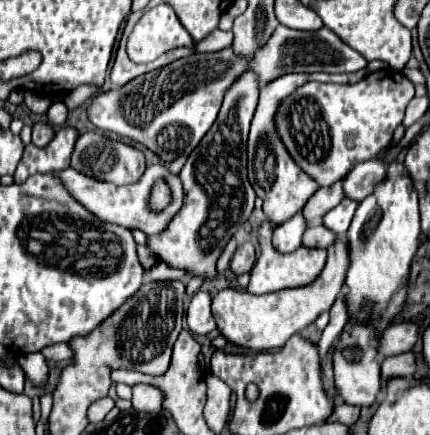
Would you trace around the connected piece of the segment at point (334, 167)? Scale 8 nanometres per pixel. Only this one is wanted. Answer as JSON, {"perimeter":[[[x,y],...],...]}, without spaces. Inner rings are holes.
{"perimeter":[[[390,67],[370,73],[354,85],[310,81],[280,103],[276,129],[298,167],[320,187],[330,187],[344,179],[356,163],[374,159],[388,149],[394,129],[402,123],[404,109],[412,97],[414,85],[404,73]],[[348,135],[354,139],[354,147],[346,145]]]}

